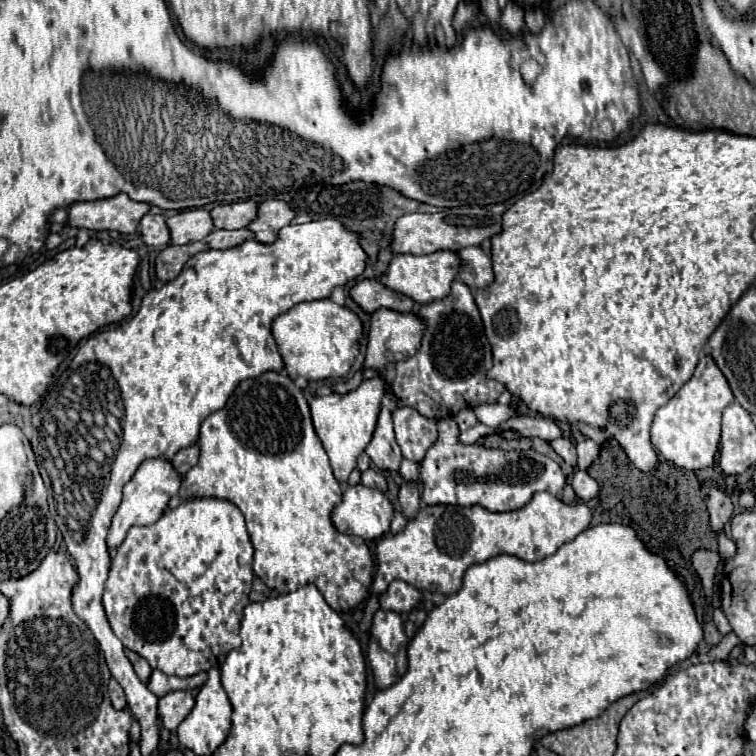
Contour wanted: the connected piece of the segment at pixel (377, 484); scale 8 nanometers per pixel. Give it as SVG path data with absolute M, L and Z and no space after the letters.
M372 467L362 471L362 485L374 487L374 489L380 489L380 491L388 491L388 483L386 483L384 475L378 469L372 469Z

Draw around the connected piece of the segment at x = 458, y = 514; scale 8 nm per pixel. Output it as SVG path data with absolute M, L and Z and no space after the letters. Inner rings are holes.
M548 491L534 493L534 497L516 511L506 513L492 513L480 505L472 507L460 507L460 505L430 505L420 509L418 517L408 521L406 529L398 535L388 533L378 545L376 545L376 575L374 575L374 593L380 595L386 591L386 587L394 579L402 579L422 591L440 591L444 595L452 595L462 587L464 571L474 565L482 563L494 555L508 553L516 555L524 561L540 561L548 555L552 555L562 543L572 541L576 535L580 535L584 529L588 529L592 521L592 511L586 503L564 503L556 495L550 495Z

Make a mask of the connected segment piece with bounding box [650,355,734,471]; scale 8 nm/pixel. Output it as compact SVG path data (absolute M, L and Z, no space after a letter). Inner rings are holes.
M704 355L698 361L698 367L688 383L680 387L680 391L656 411L650 437L652 447L670 463L698 471L704 467L710 467L714 463L714 455L718 451L720 443L720 417L724 407L734 403L734 395L730 391L730 385L718 365L714 363L712 355Z

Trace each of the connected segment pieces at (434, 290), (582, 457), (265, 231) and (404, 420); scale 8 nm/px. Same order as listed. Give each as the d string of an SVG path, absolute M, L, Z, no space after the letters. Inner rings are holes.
M436 251L430 255L396 255L386 271L384 285L412 297L416 303L432 303L450 295L450 283L458 277L462 259L456 251Z
M582 439L576 443L578 449L578 469L588 469L588 465L598 457L600 447L592 439Z
M270 199L258 207L258 219L252 221L248 229L260 243L274 243L278 239L278 231L290 225L292 219L294 211L288 207L286 201Z
M396 407L392 411L392 419L396 443L400 445L404 459L420 463L438 437L436 421L420 415L410 407Z

